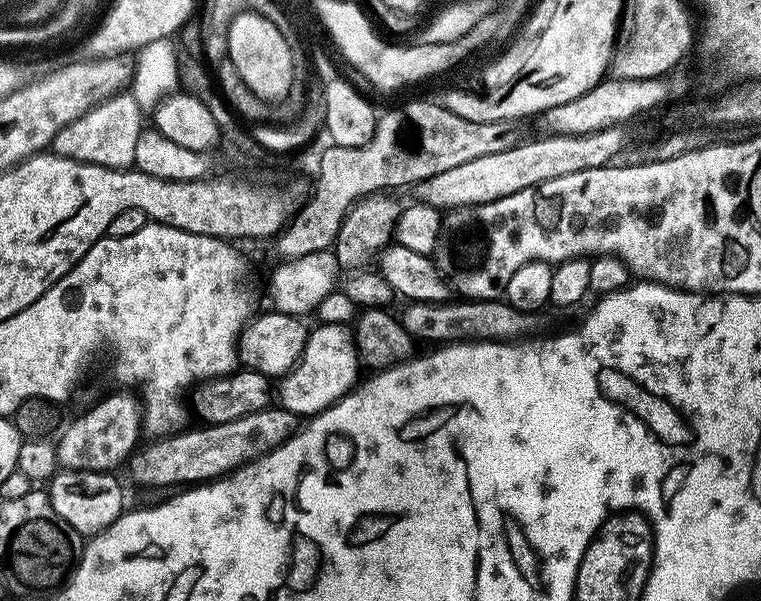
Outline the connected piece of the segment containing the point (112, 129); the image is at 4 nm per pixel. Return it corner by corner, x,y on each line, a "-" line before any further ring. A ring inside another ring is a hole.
131,94
109,96
58,130
50,145
51,151
57,156
69,156
71,160
97,164
103,168
131,169
136,162
134,150
142,131
140,116
142,109

